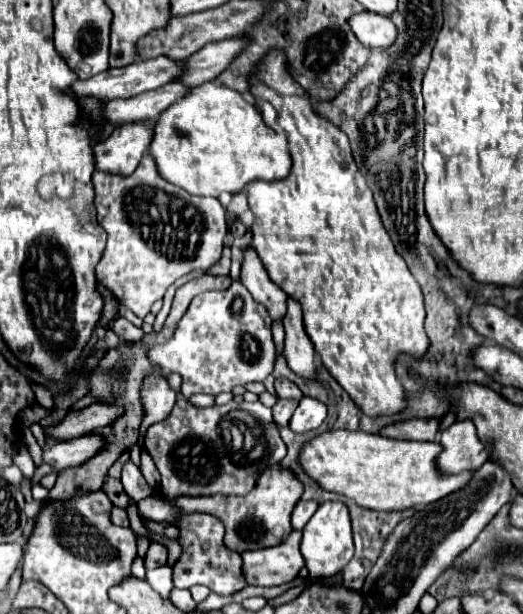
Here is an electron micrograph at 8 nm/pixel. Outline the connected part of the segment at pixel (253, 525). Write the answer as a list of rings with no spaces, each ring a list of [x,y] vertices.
[[[271,465],[267,467],[261,477],[257,479],[257,485],[251,493],[243,497],[235,495],[209,495],[209,497],[187,497],[181,495],[179,499],[171,499],[169,503],[157,497],[147,497],[143,503],[137,503],[137,509],[143,517],[159,523],[169,523],[175,525],[179,523],[179,515],[191,515],[191,513],[209,513],[225,525],[225,537],[223,545],[229,547],[231,551],[243,553],[243,551],[253,551],[261,547],[273,547],[279,545],[291,531],[291,513],[297,505],[297,501],[303,495],[303,483],[297,479],[297,475],[281,465]]]

